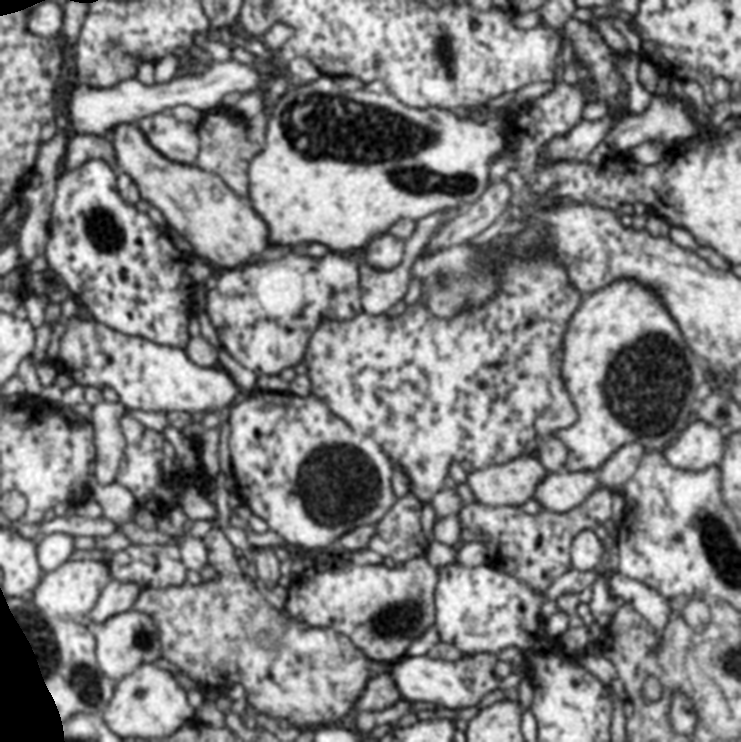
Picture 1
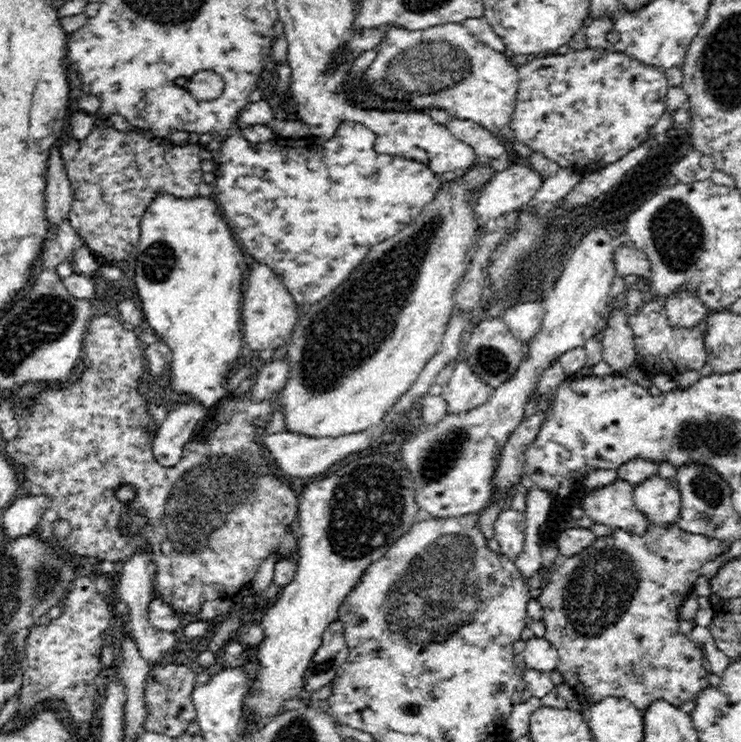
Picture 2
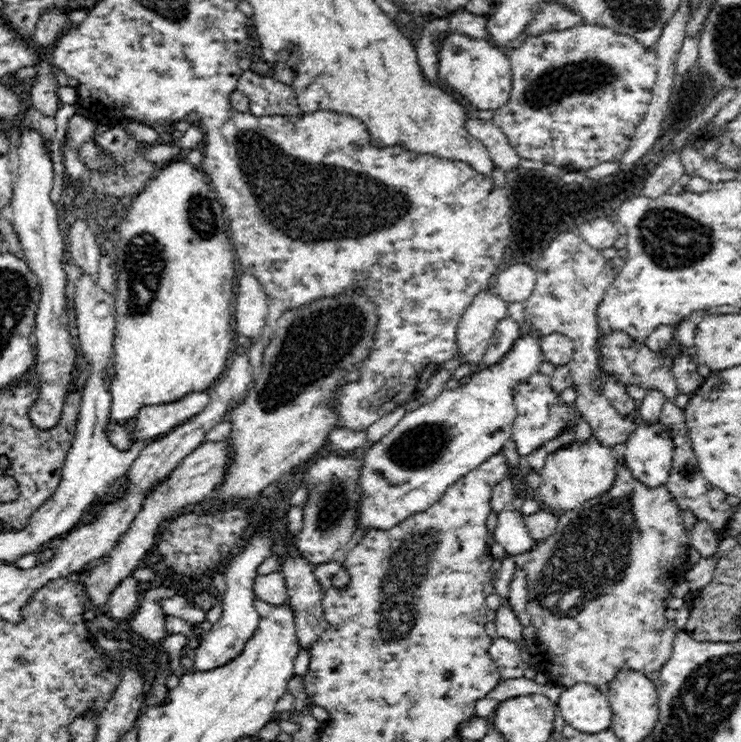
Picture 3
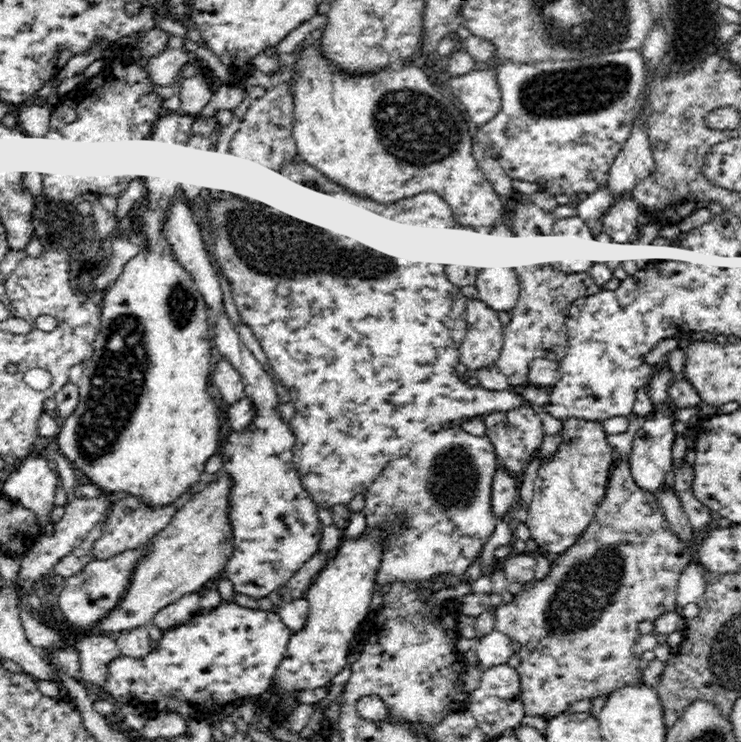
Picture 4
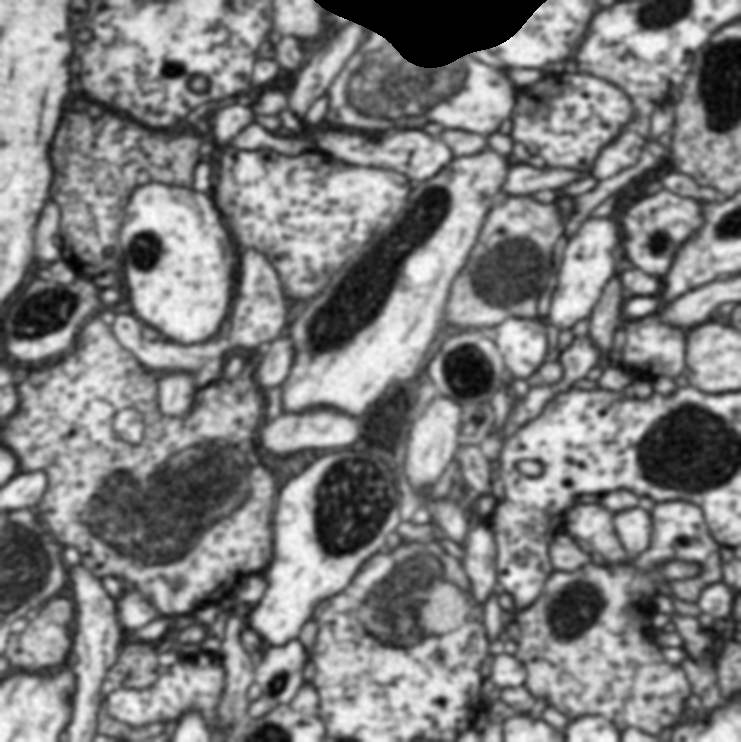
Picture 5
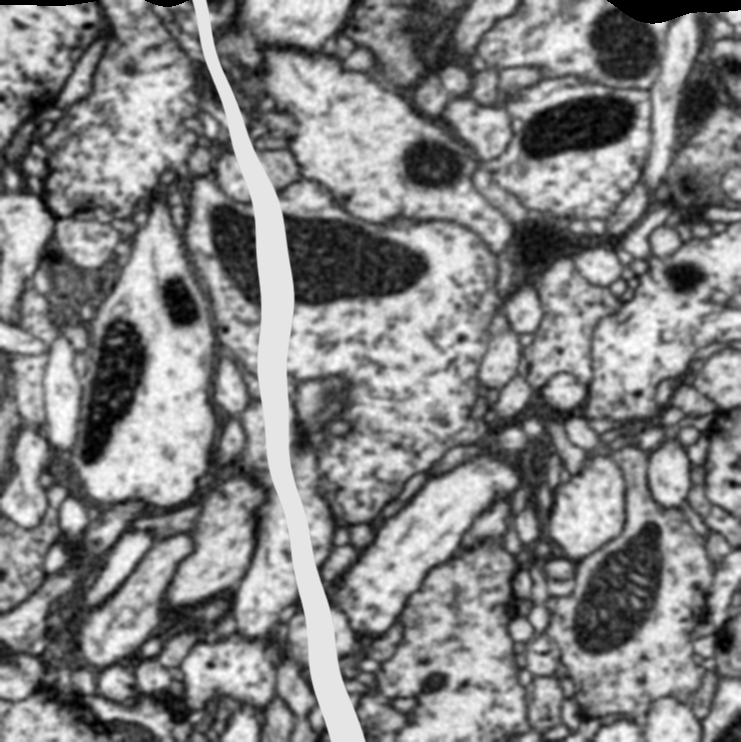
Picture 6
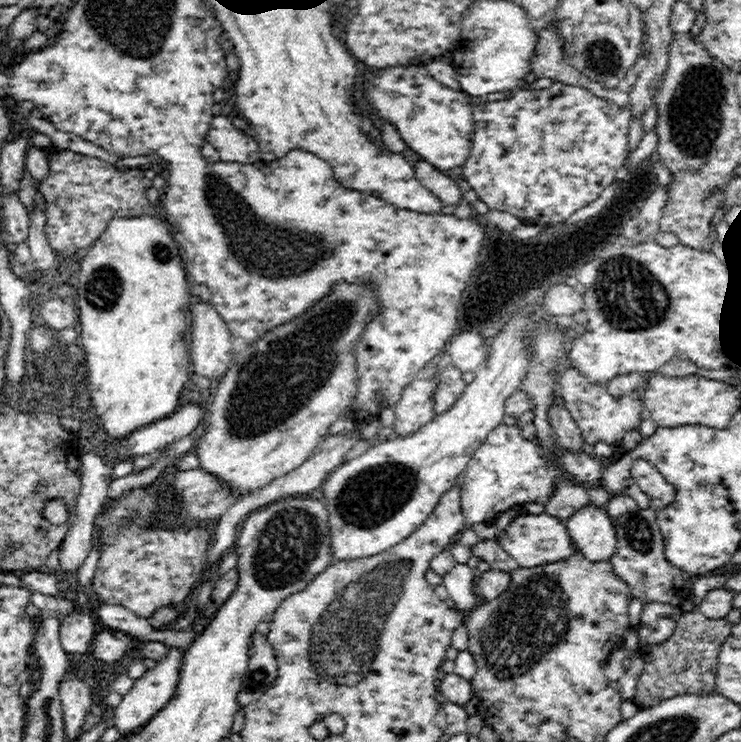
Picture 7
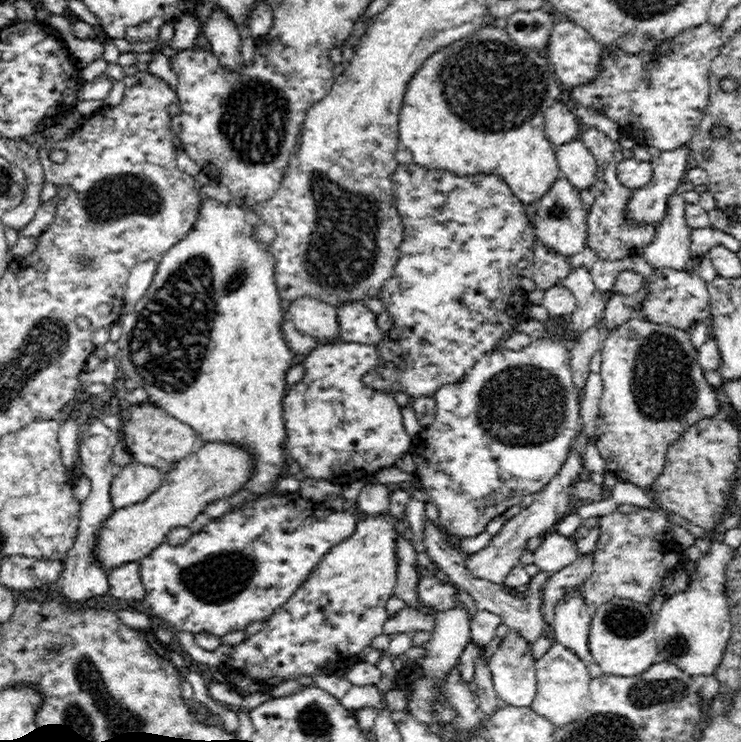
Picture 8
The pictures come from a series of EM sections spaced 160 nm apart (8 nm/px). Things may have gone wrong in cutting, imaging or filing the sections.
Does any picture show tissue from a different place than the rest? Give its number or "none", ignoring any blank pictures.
none

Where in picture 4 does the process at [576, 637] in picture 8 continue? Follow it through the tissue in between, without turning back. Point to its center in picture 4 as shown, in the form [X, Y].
[532, 739]

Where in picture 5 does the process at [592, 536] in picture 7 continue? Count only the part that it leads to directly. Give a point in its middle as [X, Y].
[634, 528]

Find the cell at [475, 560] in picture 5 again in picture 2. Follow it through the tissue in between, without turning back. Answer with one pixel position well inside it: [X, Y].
[510, 527]

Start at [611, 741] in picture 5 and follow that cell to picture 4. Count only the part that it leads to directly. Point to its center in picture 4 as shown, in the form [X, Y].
[577, 737]

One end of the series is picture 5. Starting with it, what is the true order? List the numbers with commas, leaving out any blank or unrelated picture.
5, 2, 7, 3, 6, 4, 1, 8

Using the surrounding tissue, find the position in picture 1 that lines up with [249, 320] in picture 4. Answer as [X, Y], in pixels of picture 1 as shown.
[466, 251]

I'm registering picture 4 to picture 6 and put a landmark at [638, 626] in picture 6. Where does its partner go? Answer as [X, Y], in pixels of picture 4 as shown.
[598, 624]

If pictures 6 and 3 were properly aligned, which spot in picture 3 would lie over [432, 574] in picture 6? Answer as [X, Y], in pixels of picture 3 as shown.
[407, 522]

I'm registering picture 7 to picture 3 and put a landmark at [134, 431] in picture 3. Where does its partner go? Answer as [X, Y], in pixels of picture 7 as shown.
[88, 471]

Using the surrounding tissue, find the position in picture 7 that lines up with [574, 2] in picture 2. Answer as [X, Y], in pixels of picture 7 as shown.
[536, 47]

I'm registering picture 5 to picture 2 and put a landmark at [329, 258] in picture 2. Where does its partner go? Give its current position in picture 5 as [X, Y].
[316, 262]

